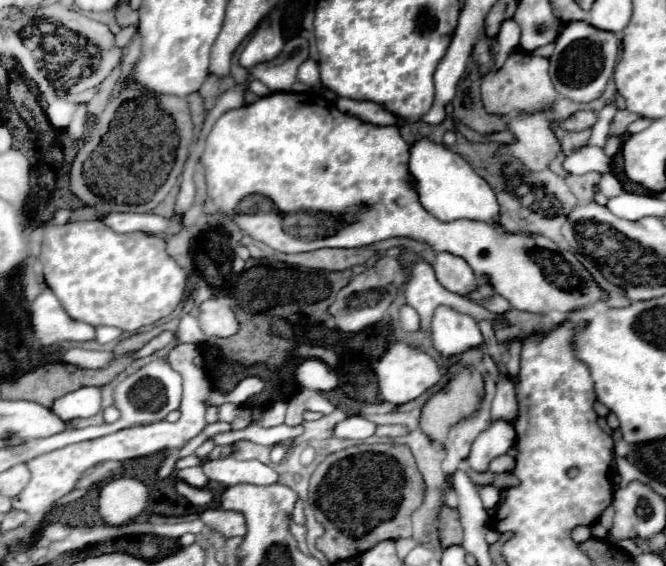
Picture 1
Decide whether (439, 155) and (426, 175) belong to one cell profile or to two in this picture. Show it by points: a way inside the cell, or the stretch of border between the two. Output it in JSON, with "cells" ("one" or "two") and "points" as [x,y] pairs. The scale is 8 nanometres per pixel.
{"cells":"one","points":[[433,165]]}

